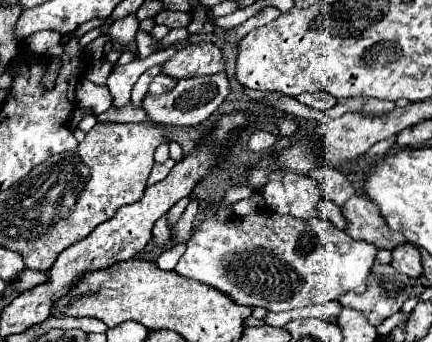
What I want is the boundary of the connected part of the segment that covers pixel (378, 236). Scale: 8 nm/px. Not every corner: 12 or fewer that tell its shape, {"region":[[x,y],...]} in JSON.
{"region":[[365,196],[347,200],[345,232],[377,248],[393,250],[407,242],[381,220]]}

